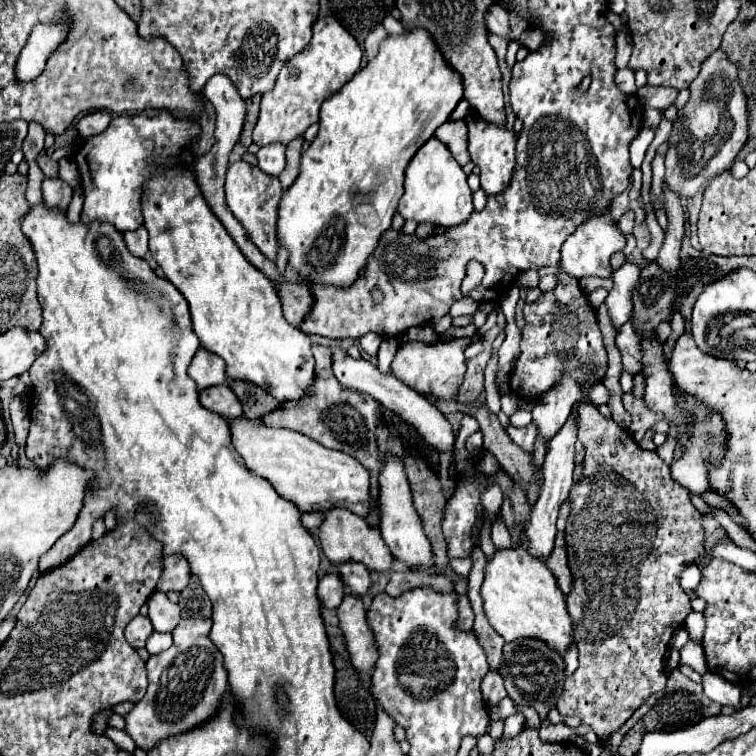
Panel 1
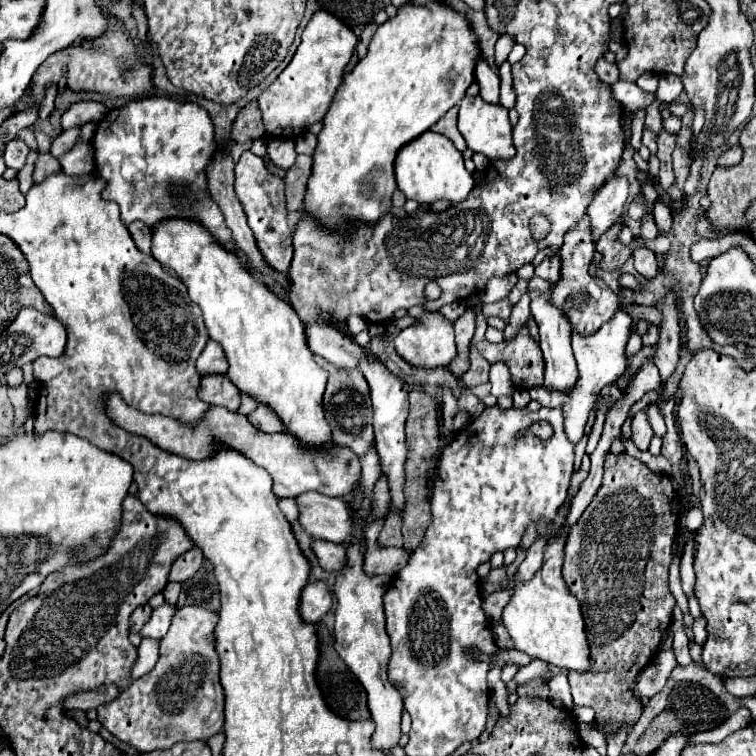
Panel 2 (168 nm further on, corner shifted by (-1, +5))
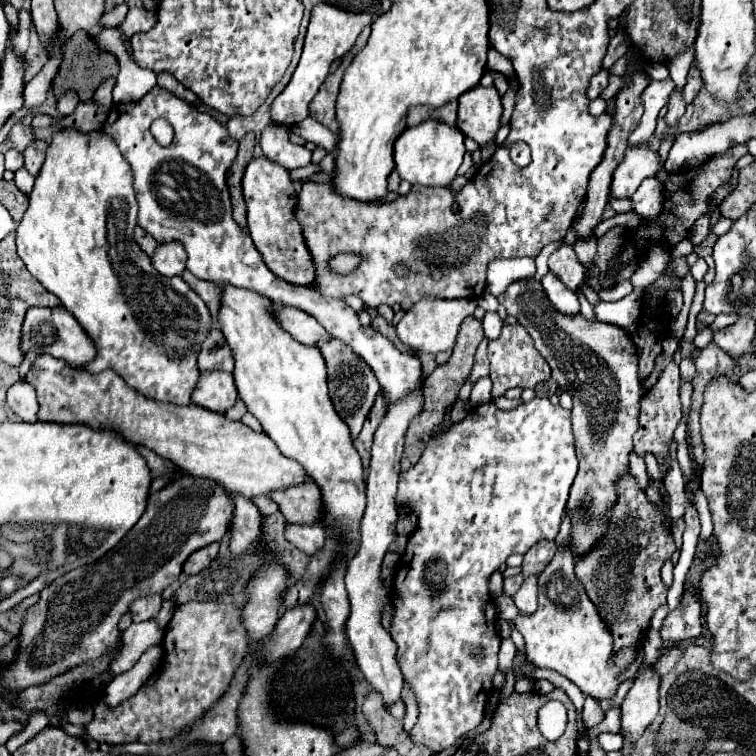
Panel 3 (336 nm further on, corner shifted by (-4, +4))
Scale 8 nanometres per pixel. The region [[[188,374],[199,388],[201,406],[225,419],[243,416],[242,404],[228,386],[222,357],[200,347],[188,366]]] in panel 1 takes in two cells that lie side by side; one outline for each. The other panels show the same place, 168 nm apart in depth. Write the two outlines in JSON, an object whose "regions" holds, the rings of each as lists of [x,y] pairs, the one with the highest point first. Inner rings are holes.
{"regions":[[[[202,347],[189,364],[188,374],[199,390],[227,383],[224,359]]],[[[228,383],[199,390],[199,401],[201,406],[220,414],[225,419],[243,416],[242,404]]]]}

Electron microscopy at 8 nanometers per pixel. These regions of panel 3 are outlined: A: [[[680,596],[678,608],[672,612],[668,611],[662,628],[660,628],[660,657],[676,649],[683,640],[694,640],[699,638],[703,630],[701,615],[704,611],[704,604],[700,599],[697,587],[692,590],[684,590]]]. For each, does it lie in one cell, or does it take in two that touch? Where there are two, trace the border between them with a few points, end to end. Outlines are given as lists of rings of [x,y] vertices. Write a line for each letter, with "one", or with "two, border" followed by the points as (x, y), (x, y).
A: one

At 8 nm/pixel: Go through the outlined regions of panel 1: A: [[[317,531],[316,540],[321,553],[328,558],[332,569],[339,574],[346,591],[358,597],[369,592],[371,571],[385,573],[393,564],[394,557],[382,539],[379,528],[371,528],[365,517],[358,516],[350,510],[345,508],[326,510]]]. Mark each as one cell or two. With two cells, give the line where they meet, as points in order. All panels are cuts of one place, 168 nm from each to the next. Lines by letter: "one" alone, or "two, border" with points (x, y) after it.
A: two, border (333, 568), (340, 562), (347, 561), (363, 564), (370, 571)

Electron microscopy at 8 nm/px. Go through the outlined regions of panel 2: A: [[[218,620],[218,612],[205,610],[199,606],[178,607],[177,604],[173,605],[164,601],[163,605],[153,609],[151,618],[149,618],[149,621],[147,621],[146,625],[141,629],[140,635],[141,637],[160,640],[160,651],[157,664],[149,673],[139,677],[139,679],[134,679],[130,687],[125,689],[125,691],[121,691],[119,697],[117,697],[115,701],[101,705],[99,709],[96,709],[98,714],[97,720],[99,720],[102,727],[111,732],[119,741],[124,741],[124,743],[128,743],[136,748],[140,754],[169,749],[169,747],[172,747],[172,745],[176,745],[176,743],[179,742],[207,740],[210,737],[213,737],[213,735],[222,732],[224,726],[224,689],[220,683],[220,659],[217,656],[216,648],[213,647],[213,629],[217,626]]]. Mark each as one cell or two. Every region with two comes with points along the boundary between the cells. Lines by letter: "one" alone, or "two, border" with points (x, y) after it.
A: two, border (180, 607), (172, 617), (170, 626), (161, 639)

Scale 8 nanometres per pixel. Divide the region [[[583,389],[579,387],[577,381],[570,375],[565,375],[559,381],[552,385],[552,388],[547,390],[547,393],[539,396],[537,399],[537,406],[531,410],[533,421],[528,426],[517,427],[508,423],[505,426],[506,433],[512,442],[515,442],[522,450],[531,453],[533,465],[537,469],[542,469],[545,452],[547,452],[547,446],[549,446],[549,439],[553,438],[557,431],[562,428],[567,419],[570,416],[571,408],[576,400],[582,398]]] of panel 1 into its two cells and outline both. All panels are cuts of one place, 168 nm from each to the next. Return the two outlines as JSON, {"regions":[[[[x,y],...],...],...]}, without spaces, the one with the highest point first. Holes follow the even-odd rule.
{"regions":[[[[565,375],[537,399],[537,406],[531,410],[533,421],[539,431],[535,450],[531,453],[533,465],[537,469],[542,469],[549,439],[567,422],[572,405],[582,398],[582,392],[583,389],[577,381],[570,375]]],[[[534,421],[528,424],[528,426],[523,427],[517,427],[508,423],[505,426],[505,430],[512,442],[515,442],[525,452],[533,453],[533,450],[535,450],[535,442],[539,436],[537,424]]]]}

